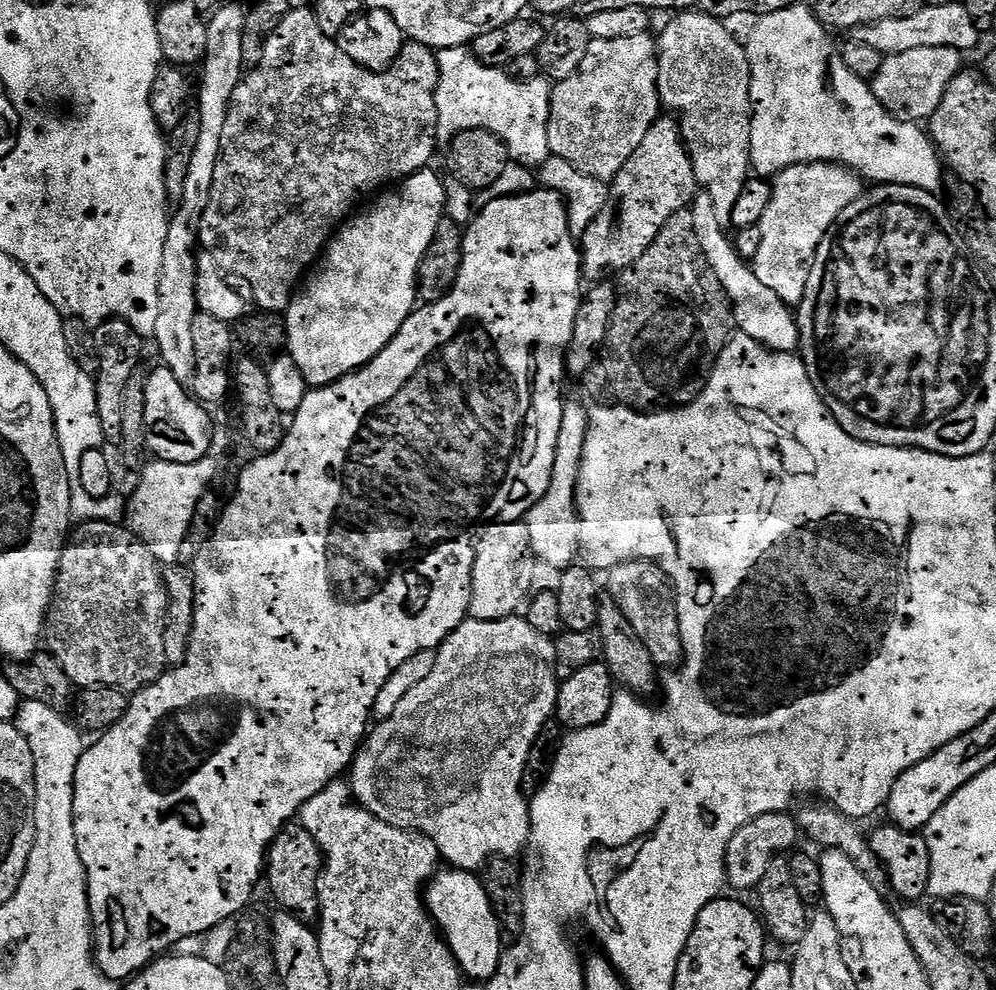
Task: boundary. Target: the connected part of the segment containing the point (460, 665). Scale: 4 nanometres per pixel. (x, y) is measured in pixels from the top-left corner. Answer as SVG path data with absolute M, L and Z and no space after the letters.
M523 615L507 616L501 620L474 620L466 618L446 637L440 647L435 649L430 674L418 682L416 686L400 702L397 709L389 717L381 719L364 737L364 742L356 752L355 761L350 769L350 788L355 799L369 810L378 810L379 818L395 828L406 828L409 832L421 832L432 840L440 852L443 863L462 872L476 872L483 869L493 858L516 858L525 849L528 840L529 801L524 800L524 792L520 783L524 780L524 767L528 764L528 755L532 752L532 743L536 735L544 728L544 723L554 716L556 698L560 684L557 669L553 661L556 649L553 641L543 632L539 632Z

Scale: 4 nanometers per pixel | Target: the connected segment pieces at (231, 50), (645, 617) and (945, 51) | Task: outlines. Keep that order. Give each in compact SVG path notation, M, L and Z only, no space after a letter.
M221 3L215 9L214 15L207 21L208 26L208 55L202 61L202 69L200 80L200 116L198 115L201 133L207 134L211 130L212 124L216 124L217 129L226 126L226 114L228 113L228 101L231 100L234 90L242 79L242 73L245 71L244 63L244 17L246 15L245 5L240 4L224 4Z
M643 560L630 564L619 564L607 573L608 592L614 603L620 607L619 615L636 627L636 633L644 639L652 660L658 666L681 663L680 623L676 617L674 593L669 581L658 571L657 565Z
M925 46L923 50L906 50L906 54L885 56L878 74L872 77L872 93L897 120L924 122L938 110L938 102L955 76L961 75L962 54L956 48Z

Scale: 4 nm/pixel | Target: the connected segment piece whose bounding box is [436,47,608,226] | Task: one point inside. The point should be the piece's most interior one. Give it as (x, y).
(469, 95)

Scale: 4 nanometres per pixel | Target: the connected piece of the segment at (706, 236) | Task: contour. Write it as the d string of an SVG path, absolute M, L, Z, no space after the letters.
M706 194L697 195L692 201L690 210L694 214L694 230L698 234L700 249L704 251L704 257L708 265L714 270L718 282L724 287L724 296L730 301L730 311L735 327L743 335L757 340L771 352L795 353L800 348L800 325L795 311L770 286L762 286L758 282L755 272L747 263L740 261L738 253L732 249L730 241L724 237L720 224L715 220L718 209L712 205L712 199Z

